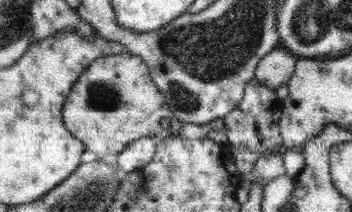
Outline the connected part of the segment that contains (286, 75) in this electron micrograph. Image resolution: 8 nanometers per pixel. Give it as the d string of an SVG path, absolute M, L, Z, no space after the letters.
M278 47L271 50L258 62L255 78L274 90L282 85L287 85L294 75L295 64L298 59L299 57L288 49Z

